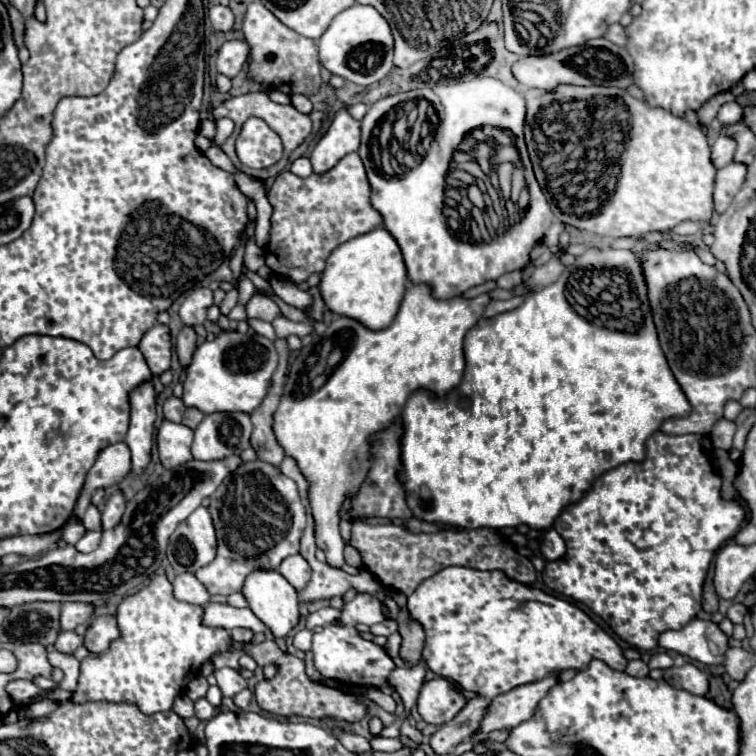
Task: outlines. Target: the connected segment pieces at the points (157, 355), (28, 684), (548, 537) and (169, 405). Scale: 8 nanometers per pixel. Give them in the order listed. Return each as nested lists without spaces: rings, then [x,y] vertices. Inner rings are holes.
[[[153,325],[139,341],[139,349],[145,355],[153,375],[161,375],[171,367],[171,335],[167,325]]]
[[[15,679],[9,681],[5,691],[15,699],[15,701],[33,701],[37,695],[45,693],[43,689],[39,689],[33,681],[25,681],[25,679]]]
[[[555,529],[543,531],[543,537],[541,537],[541,553],[549,561],[555,561],[555,559],[563,557],[563,553],[565,553],[565,541],[561,539],[561,535]]]
[[[169,397],[165,401],[165,405],[163,405],[163,413],[165,413],[165,419],[181,423],[183,413],[185,413],[185,405],[183,405],[183,401],[179,397]]]

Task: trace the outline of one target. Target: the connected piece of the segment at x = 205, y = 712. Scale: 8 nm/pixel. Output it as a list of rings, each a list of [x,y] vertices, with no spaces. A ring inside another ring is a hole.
[[[207,699],[195,701],[195,717],[197,717],[197,719],[209,721],[209,719],[213,717],[213,713],[215,713],[215,709],[213,709],[213,705],[211,705]]]

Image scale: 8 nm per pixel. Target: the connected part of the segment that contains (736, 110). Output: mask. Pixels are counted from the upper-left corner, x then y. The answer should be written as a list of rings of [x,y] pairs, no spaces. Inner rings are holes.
[[[731,101],[731,103],[725,103],[721,105],[719,113],[717,113],[717,121],[725,127],[725,125],[733,125],[733,123],[739,123],[743,117],[743,109],[739,103]]]

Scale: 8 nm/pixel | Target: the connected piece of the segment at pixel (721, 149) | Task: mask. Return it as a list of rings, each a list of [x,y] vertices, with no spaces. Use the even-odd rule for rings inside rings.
[[[719,135],[717,137],[717,141],[713,143],[713,155],[711,155],[711,161],[717,169],[731,163],[733,153],[735,153],[735,145],[737,145],[735,139],[729,137],[729,135]]]

